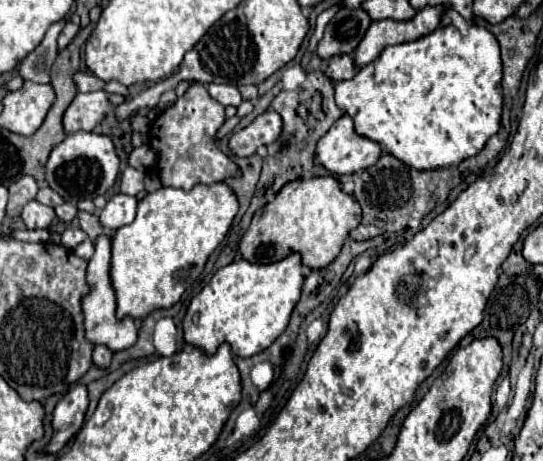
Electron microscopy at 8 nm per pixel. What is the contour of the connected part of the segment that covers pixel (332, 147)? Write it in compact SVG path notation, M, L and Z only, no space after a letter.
M346 114L332 124L316 146L316 160L334 176L366 170L380 154L380 144L358 136L352 118Z

